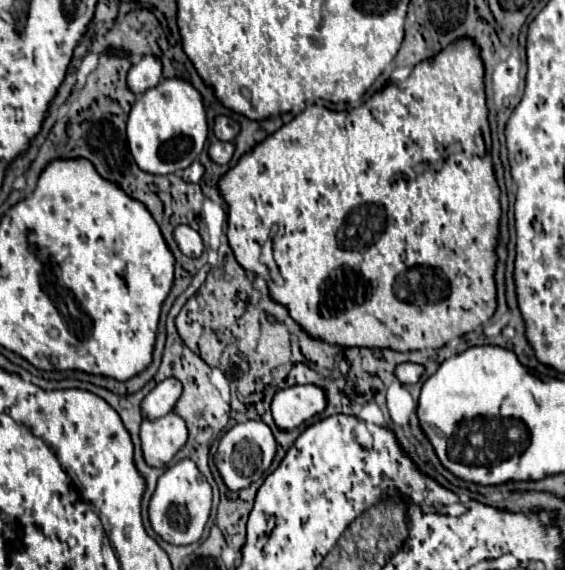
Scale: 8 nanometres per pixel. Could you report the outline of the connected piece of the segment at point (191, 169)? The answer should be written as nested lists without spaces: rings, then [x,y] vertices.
[[[195,161],[195,163],[191,163],[191,165],[183,171],[183,179],[189,181],[189,183],[199,183],[199,179],[203,177],[203,173],[205,173],[205,167],[203,167],[199,161]]]

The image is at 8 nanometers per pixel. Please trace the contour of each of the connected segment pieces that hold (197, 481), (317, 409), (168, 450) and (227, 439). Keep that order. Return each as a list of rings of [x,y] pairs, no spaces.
[[[181,459],[169,467],[157,481],[157,489],[149,503],[149,519],[157,535],[171,545],[197,543],[205,531],[211,513],[211,485],[191,459]]]
[[[293,385],[281,389],[271,403],[271,413],[279,429],[289,431],[299,427],[303,421],[311,419],[317,413],[323,413],[327,407],[327,397],[321,387],[313,385]]]
[[[175,411],[163,415],[161,419],[143,419],[141,445],[145,461],[151,467],[167,465],[185,445],[187,435],[187,423]]]
[[[243,421],[243,423],[237,423],[235,427],[231,427],[221,437],[219,449],[215,453],[215,465],[217,465],[225,485],[231,491],[239,491],[239,489],[249,487],[253,481],[257,481],[267,471],[275,453],[277,453],[277,441],[275,441],[273,431],[269,429],[269,425],[265,425],[261,421]]]

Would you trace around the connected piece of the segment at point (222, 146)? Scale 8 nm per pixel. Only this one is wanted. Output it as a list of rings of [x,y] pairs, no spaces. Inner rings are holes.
[[[215,141],[211,147],[209,147],[209,157],[219,163],[219,165],[225,165],[231,161],[235,153],[235,145],[233,143],[223,143],[223,141]]]

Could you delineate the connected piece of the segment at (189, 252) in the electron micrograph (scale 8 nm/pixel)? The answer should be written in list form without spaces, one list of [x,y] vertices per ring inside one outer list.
[[[179,225],[175,229],[175,241],[179,245],[179,249],[187,255],[187,257],[201,257],[205,251],[205,243],[201,239],[201,235],[189,227],[189,225]]]

